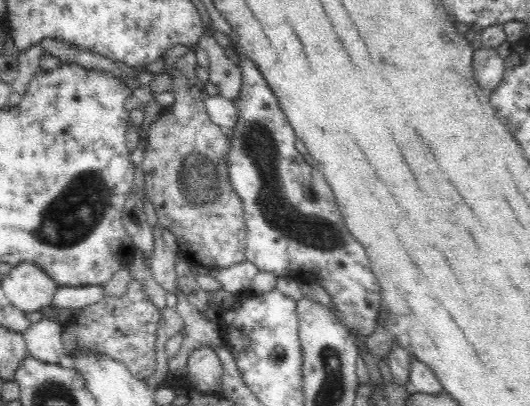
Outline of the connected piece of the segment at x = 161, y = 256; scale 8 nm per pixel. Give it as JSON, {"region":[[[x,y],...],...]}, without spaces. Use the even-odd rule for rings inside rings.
{"region":[[[155,225],[152,228],[153,251],[149,255],[147,264],[151,268],[154,280],[166,291],[175,291],[175,256],[174,252],[163,241],[163,228]]]}

